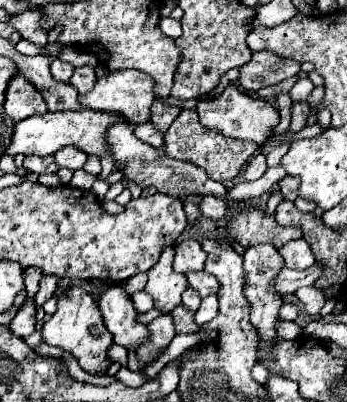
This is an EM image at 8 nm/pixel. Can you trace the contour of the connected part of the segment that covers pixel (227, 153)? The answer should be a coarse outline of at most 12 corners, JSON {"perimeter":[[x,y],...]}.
{"perimeter":[[182,110],[164,136],[168,156],[234,178],[258,144],[204,128]]}

